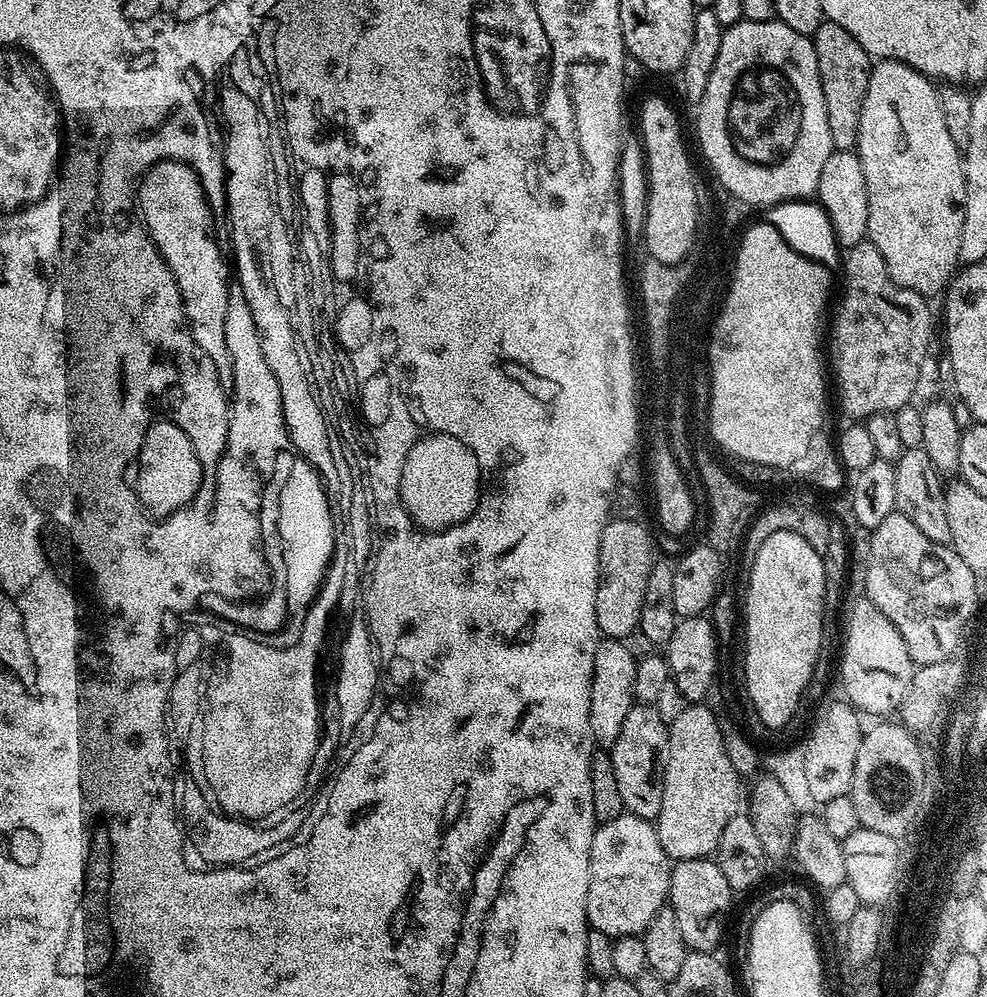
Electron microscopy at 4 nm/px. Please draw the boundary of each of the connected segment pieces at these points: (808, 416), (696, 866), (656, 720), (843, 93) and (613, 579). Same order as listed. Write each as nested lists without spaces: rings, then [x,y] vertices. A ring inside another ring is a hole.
[[[761,222],[761,224],[749,223],[743,229],[744,237],[740,240],[740,249],[734,255],[734,263],[738,265],[739,271],[736,276],[735,288],[732,289],[731,299],[728,300],[727,311],[720,320],[720,332],[716,332],[716,436],[738,452],[741,456],[748,456],[756,460],[768,461],[773,464],[788,464],[796,460],[796,457],[803,456],[805,448],[812,440],[812,433],[819,428],[825,427],[824,420],[824,376],[826,380],[826,368],[820,365],[820,319],[824,316],[824,303],[828,300],[828,291],[832,288],[832,276],[825,265],[817,260],[806,258],[798,254],[778,234],[773,224]]]
[[[715,859],[677,860],[672,864],[668,904],[674,910],[674,918],[678,918],[682,942],[686,942],[689,950],[710,953],[717,951],[716,947],[724,936],[724,923],[728,920],[732,899],[734,893],[730,882],[726,882]]]
[[[633,703],[630,714],[622,721],[622,734],[610,749],[614,762],[614,774],[618,778],[618,791],[622,793],[625,813],[643,820],[655,821],[662,810],[662,780],[658,769],[662,764],[662,753],[668,747],[668,725],[659,707]]]
[[[825,19],[810,39],[818,58],[818,74],[822,82],[822,98],[826,102],[826,122],[830,122],[832,147],[838,152],[851,152],[858,142],[862,102],[866,98],[866,86],[870,86],[873,57],[869,56],[858,38],[850,34],[850,30],[842,30],[842,26],[830,19]]]
[[[618,520],[600,539],[600,573],[596,587],[594,610],[598,618],[601,637],[625,641],[630,633],[637,631],[642,614],[642,598],[646,594],[646,582],[650,570],[654,570],[658,549],[648,542],[640,528]]]

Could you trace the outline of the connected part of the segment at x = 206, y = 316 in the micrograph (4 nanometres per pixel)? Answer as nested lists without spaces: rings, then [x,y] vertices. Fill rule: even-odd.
[[[160,164],[160,168],[148,176],[148,184],[144,184],[144,216],[148,216],[148,224],[152,224],[156,240],[160,240],[164,265],[174,274],[193,344],[199,355],[214,362],[220,385],[231,389],[234,370],[226,346],[228,307],[224,305],[224,264],[220,264],[220,256],[216,256],[216,244],[208,240],[208,232],[212,232],[212,228],[208,228],[208,208],[204,208],[204,200],[200,200],[200,188],[196,188],[192,172],[180,168],[180,164]]]

